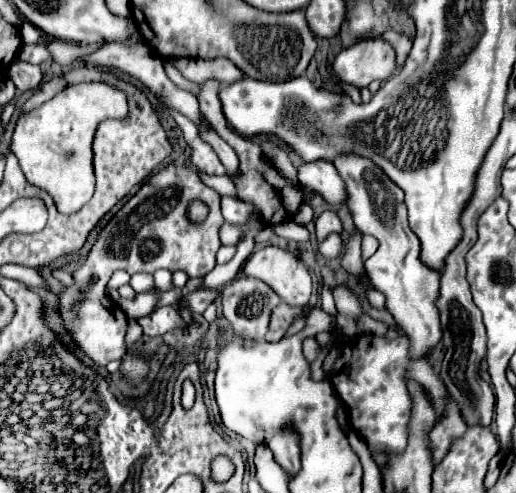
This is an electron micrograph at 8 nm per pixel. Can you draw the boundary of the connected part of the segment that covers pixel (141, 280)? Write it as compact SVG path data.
M133 274L129 286L131 286L135 292L147 292L147 290L155 288L151 274Z

